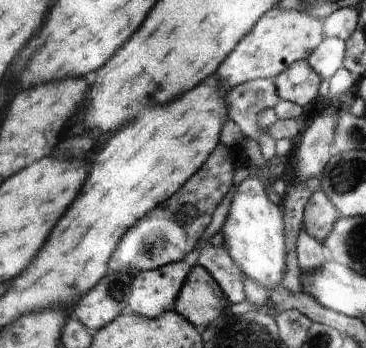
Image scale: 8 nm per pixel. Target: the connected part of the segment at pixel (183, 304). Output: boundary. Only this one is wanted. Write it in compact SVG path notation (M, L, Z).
M197 265L193 274L189 276L187 293L179 295L174 310L185 317L195 327L207 327L219 319L221 312L227 306L227 298L221 292L220 285L208 269Z

